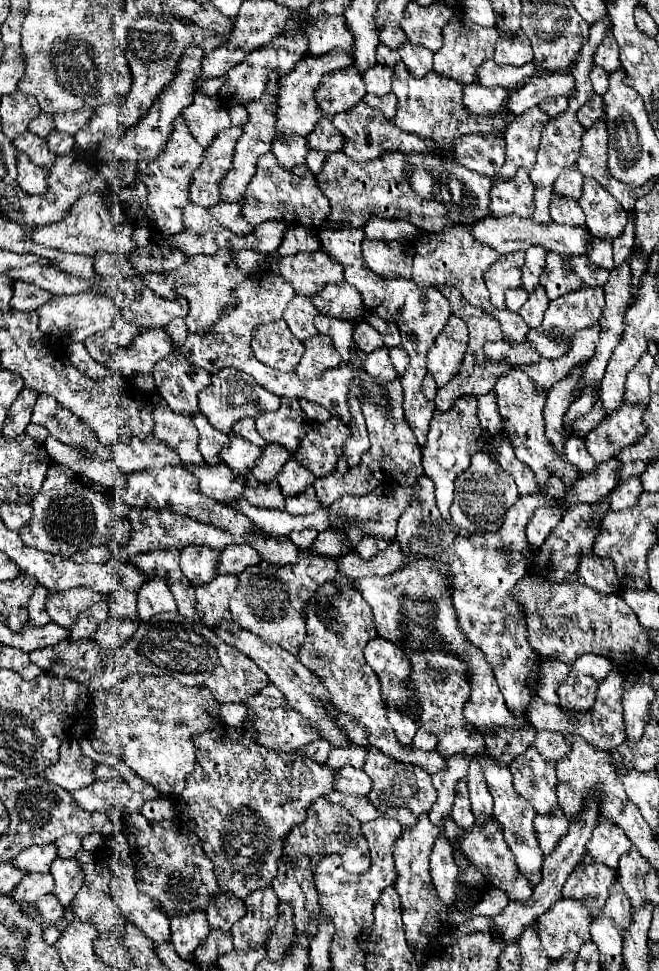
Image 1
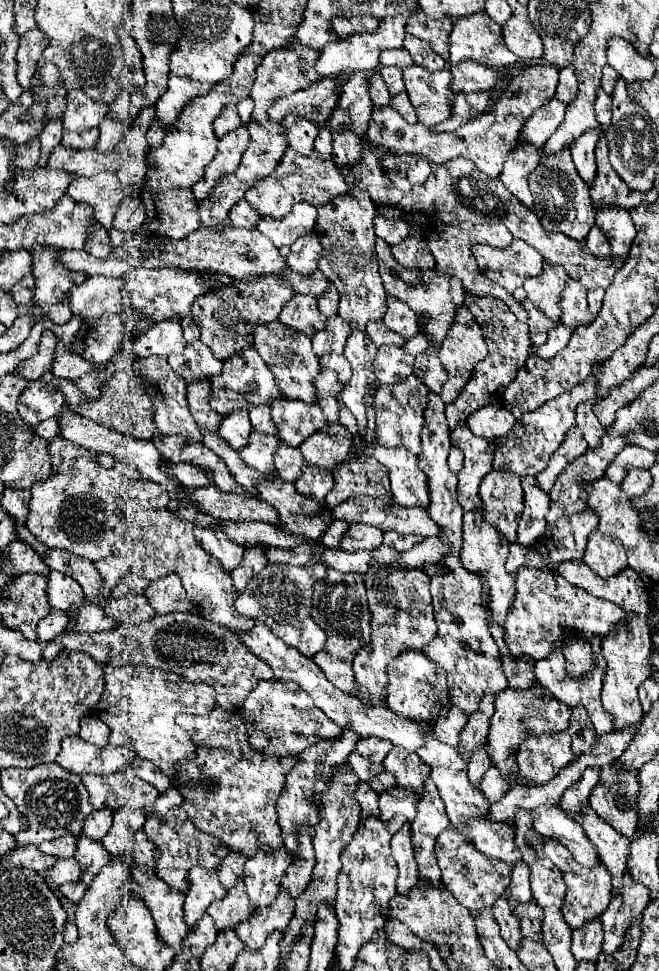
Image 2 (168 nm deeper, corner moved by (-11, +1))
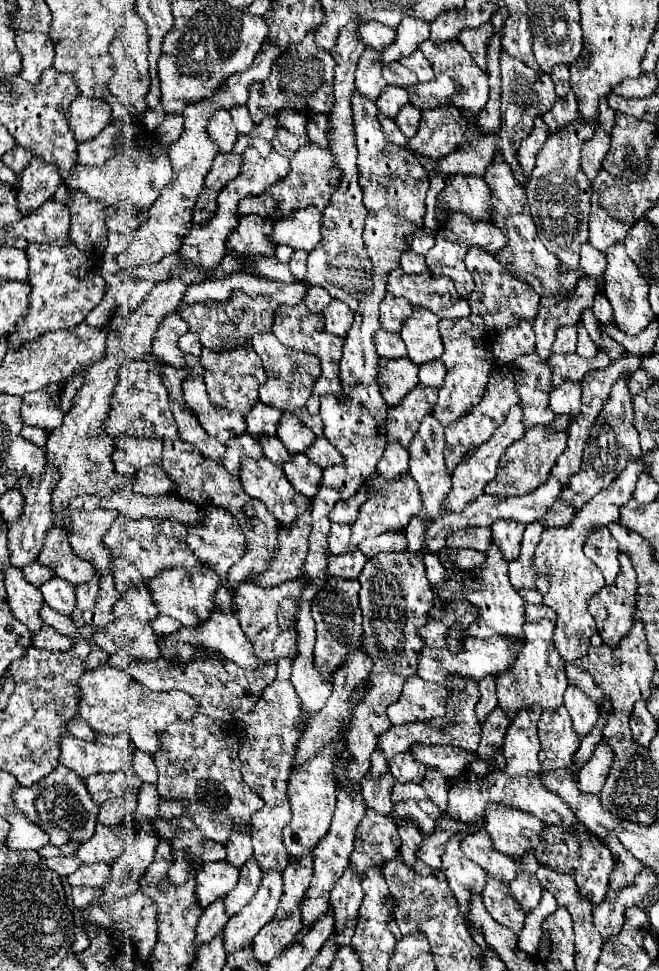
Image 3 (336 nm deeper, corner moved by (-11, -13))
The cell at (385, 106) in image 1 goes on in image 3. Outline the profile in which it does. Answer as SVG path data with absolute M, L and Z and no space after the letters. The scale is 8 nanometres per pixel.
M407 103L407 105L397 113L395 123L397 123L397 127L403 131L403 135L405 135L407 139L413 139L415 133L417 133L417 129L419 129L419 119L421 119L421 111L417 111L413 105Z

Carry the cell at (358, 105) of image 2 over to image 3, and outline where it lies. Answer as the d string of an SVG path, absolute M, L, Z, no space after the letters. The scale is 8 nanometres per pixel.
M367 47L365 55L361 55L361 63L357 65L357 71L355 71L355 87L369 101L377 101L377 97L381 95L381 91L387 85L381 75L381 65L375 63L377 55L379 55L377 49Z

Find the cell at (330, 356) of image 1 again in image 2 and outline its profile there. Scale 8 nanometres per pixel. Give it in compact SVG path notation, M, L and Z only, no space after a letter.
M329 317L327 325L321 333L313 335L313 351L321 357L323 353L335 351L335 353L343 353L345 341L349 337L349 325L345 325L345 321L341 321L341 317Z

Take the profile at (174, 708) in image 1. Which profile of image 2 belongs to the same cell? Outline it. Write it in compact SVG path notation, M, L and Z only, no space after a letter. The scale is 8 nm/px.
M133 661L119 669L103 665L103 671L105 691L95 705L95 715L111 729L109 745L121 745L123 737L131 737L137 757L153 761L165 775L173 777L177 773L177 763L193 757L193 743L187 731L175 723L175 717L177 713L207 715L215 707L213 689L209 689L209 685L191 683L177 673L133 665Z

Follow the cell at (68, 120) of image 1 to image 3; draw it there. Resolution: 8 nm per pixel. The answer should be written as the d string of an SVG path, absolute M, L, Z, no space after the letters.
M79 95L69 107L69 127L77 143L95 139L111 123L111 107L101 99Z

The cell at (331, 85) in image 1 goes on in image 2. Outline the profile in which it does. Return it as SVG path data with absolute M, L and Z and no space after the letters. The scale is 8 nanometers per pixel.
M323 77L319 83L311 85L305 91L297 91L289 97L277 97L277 101L273 101L269 107L269 119L281 121L285 115L297 113L313 123L325 123L333 111L335 101L339 99L335 85L337 81L333 77Z

